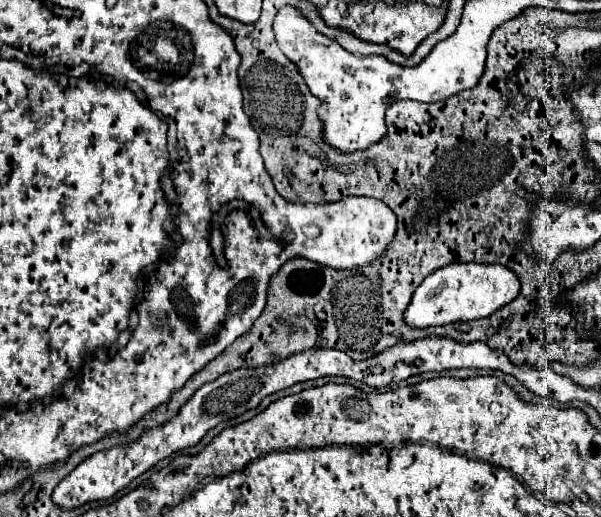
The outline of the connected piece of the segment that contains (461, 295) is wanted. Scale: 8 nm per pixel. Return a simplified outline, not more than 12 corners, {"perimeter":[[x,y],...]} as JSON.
{"perimeter":[[449,264],[405,310],[413,328],[487,318],[519,294],[501,264]]}

